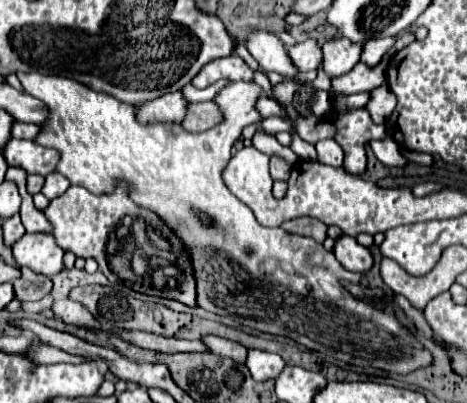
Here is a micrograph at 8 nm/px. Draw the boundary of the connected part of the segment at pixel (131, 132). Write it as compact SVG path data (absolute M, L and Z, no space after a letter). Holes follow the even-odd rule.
M18 73L18 79L28 95L42 99L50 109L48 125L42 127L42 133L38 135L36 143L40 143L42 147L52 147L62 155L56 171L46 177L42 193L48 199L54 199L62 195L70 185L80 185L90 193L108 195L116 191L116 185L120 181L124 181L136 205L144 205L146 209L152 209L158 217L164 217L176 237L180 237L180 241L188 245L186 253L192 263L198 307L216 315L230 317L236 323L244 327L254 327L262 333L290 337L292 341L304 347L312 347L310 351L336 357L338 361L356 367L374 367L388 373L408 375L432 361L432 353L428 353L422 343L416 341L414 333L402 327L396 315L378 311L370 299L360 299L342 285L342 279L360 285L362 275L346 271L336 261L332 251L326 251L320 243L310 237L286 233L282 227L260 227L252 209L244 205L238 197L234 197L230 189L226 189L222 171L224 165L230 161L232 143L240 137L240 131L246 125L262 123L264 119L256 109L256 101L262 95L262 87L258 83L230 83L214 97L220 111L224 113L224 121L204 133L186 133L180 125L140 125L134 119L132 105L122 103L108 93L92 91L90 87L66 77ZM202 215L206 215L210 221L202 221Z

